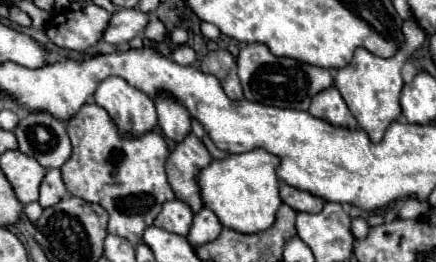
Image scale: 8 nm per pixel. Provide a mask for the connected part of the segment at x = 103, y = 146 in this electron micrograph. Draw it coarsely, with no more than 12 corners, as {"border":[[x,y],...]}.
{"border":[[86,103],[66,127],[68,193],[102,205],[108,233],[138,245],[176,199],[170,151],[124,139]]}

